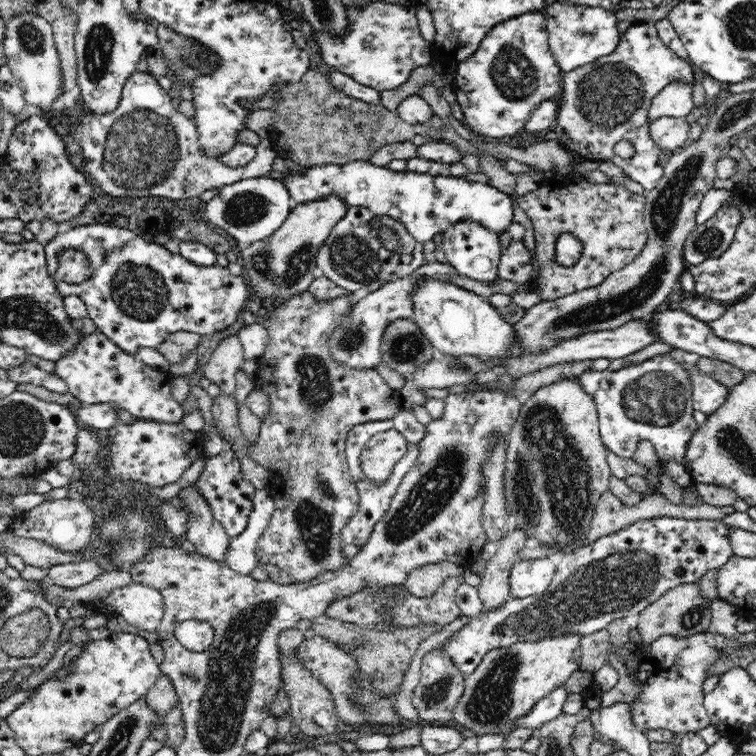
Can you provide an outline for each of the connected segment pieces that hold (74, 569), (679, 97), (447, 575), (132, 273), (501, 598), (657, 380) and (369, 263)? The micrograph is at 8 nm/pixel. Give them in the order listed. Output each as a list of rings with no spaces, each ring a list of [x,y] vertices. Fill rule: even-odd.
[[[82,560],[50,567],[48,580],[54,585],[70,589],[92,583],[94,578],[100,578],[100,574],[106,574],[102,565],[96,564],[94,560]]]
[[[672,82],[656,94],[648,110],[648,121],[662,116],[685,119],[694,107],[693,84]]]
[[[453,563],[427,565],[411,571],[402,587],[415,597],[427,598],[433,596],[445,581],[463,574],[464,568]]]
[[[90,224],[90,226],[84,225],[67,229],[62,228],[60,232],[58,232],[54,238],[45,245],[45,259],[47,260],[47,269],[50,276],[54,277],[57,271],[57,254],[62,249],[67,248],[76,248],[86,254],[86,257],[90,260],[90,267],[92,267],[92,276],[90,276],[88,280],[80,282],[80,284],[68,284],[64,281],[58,281],[56,283],[58,292],[64,297],[70,295],[79,296],[85,302],[87,307],[87,317],[92,319],[92,322],[96,324],[97,330],[103,332],[118,348],[121,348],[129,355],[135,354],[134,356],[136,356],[140,348],[153,348],[158,351],[158,346],[160,346],[160,344],[168,338],[168,334],[174,334],[174,332],[180,332],[180,330],[183,330],[184,332],[196,332],[200,335],[206,336],[237,325],[240,322],[240,316],[242,315],[244,304],[246,304],[246,300],[248,300],[248,296],[250,296],[250,290],[248,290],[248,282],[245,276],[234,276],[226,267],[220,267],[218,264],[214,266],[200,266],[194,264],[192,261],[186,260],[182,255],[180,255],[180,253],[174,254],[170,252],[170,250],[164,247],[162,242],[158,244],[158,242],[142,240],[140,236],[136,236],[134,232],[126,230],[126,228],[104,226],[104,224]]]
[[[511,527],[506,536],[497,543],[497,552],[486,564],[484,577],[477,586],[482,600],[482,611],[491,611],[511,600],[509,577],[512,567],[519,561],[519,553],[530,543],[526,531]]]
[[[664,353],[615,371],[588,369],[578,379],[595,400],[599,433],[608,450],[616,456],[632,458],[636,446],[642,440],[650,440],[662,462],[674,458],[684,467],[688,441],[701,425],[693,417],[692,381],[679,355]]]
[[[349,206],[346,210],[346,216],[334,225],[330,236],[326,238],[326,242],[320,246],[318,256],[316,258],[317,272],[323,274],[326,278],[332,280],[334,284],[341,286],[344,290],[349,290],[356,299],[362,298],[383,284],[407,277],[411,275],[414,270],[424,266],[428,261],[424,258],[423,244],[416,241],[404,227],[400,221],[396,221],[390,216],[375,215],[370,209],[361,206]],[[376,221],[378,225],[386,225],[388,229],[392,229],[394,233],[398,234],[400,240],[400,254],[386,250],[383,244],[375,236],[375,232],[371,232],[371,224]]]

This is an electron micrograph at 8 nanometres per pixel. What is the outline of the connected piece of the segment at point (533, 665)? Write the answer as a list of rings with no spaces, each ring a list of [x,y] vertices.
[[[570,633],[490,650],[478,668],[466,676],[463,695],[453,714],[454,722],[477,735],[508,734],[516,719],[527,715],[541,698],[562,686],[580,669],[580,638]]]

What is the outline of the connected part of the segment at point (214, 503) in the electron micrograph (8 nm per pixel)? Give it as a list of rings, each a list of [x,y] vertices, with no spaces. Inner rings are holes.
[[[227,445],[219,455],[208,455],[208,458],[205,462],[205,469],[191,486],[196,487],[196,491],[200,492],[204,501],[208,503],[213,516],[222,524],[230,537],[242,535],[253,510],[256,489],[249,480],[245,479],[239,460]]]

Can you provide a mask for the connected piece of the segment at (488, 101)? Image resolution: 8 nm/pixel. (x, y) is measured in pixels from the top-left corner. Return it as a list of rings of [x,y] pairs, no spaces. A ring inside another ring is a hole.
[[[540,11],[527,12],[495,24],[482,40],[480,48],[464,62],[457,64],[454,74],[450,85],[464,113],[463,123],[471,133],[475,132],[488,140],[504,140],[521,132],[532,112],[542,102],[559,96],[563,82],[562,71],[550,51],[547,19]]]

